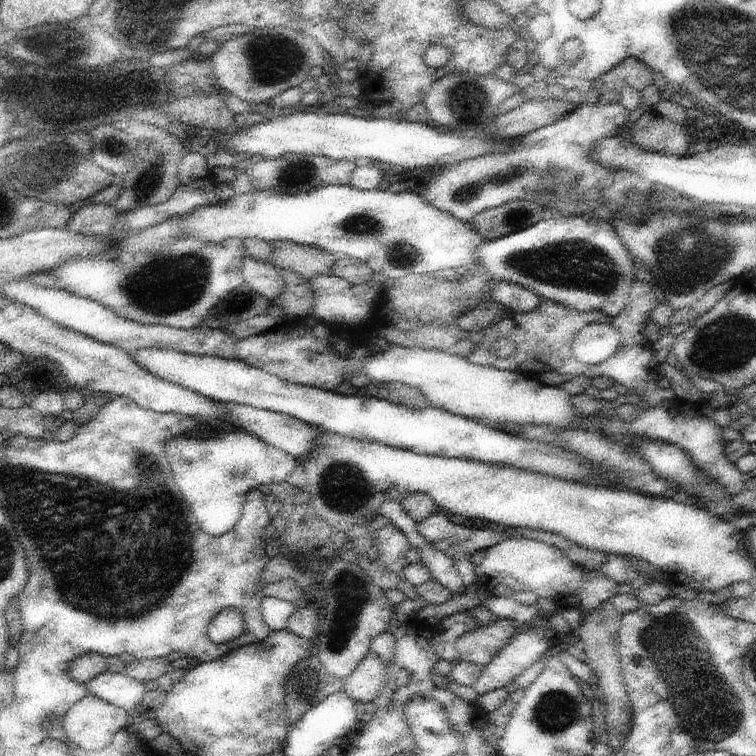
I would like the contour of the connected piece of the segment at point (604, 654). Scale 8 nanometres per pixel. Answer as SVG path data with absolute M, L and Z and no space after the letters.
M607 601L600 608L594 608L594 612L588 612L586 616L583 616L578 629L580 643L588 656L585 662L598 676L598 685L595 690L601 690L605 697L604 714L607 727L604 739L611 754L615 754L624 747L632 727L632 704L622 678L622 666L618 656L618 644L616 644L622 616L616 606Z

